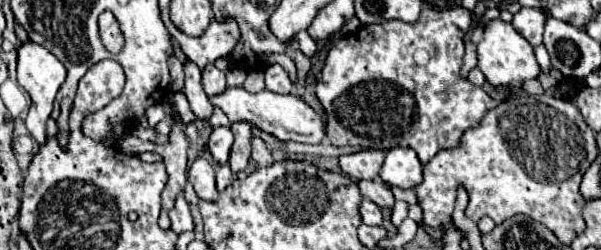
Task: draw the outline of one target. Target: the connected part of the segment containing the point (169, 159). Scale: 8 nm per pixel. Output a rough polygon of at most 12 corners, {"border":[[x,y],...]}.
{"border":[[171,117],[167,145],[155,147],[167,167],[159,227],[169,229],[169,209],[187,181],[187,137]]}

